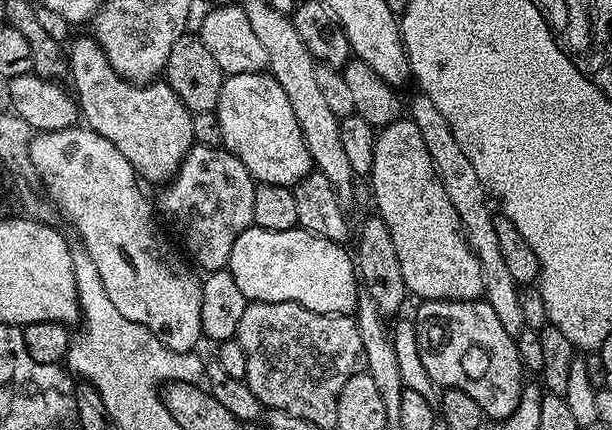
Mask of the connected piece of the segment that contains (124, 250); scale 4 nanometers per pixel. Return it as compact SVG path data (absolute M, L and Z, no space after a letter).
M81 124L34 133L29 156L53 206L62 215L65 213L77 229L85 245L84 257L95 264L111 303L128 320L149 328L168 349L196 351L197 341L203 338L202 279L196 278L194 267L161 239L153 223L154 203L145 199L142 183L127 156L111 140L103 140L103 136Z

